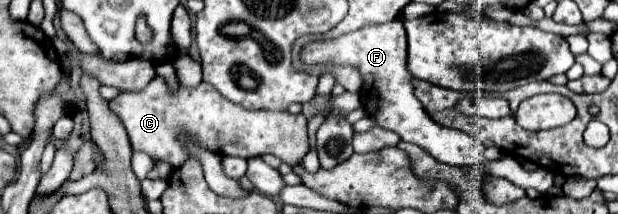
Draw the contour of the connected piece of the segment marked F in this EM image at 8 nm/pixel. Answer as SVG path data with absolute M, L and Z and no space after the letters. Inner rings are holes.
M394 19L380 25L368 25L356 31L350 31L346 35L340 35L330 41L312 41L302 47L300 59L304 65L350 65L356 67L362 75L362 89L360 99L366 109L366 113L376 121L378 127L394 131L402 141L414 143L428 151L434 159L446 165L456 167L478 167L482 165L484 171L488 171L494 177L504 177L512 183L518 183L524 189L538 189L542 195L552 187L552 173L544 167L538 171L526 171L514 159L512 155L504 153L500 159L490 161L484 157L484 147L480 141L472 139L470 135L464 135L462 131L448 129L444 125L438 125L434 119L428 117L422 103L414 95L412 87L412 73L408 71L408 43L406 43L406 31L402 19Z

